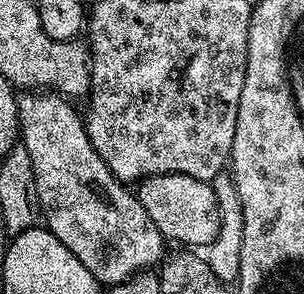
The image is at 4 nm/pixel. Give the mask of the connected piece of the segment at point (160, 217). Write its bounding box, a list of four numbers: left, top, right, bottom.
[137,172,217,246]

